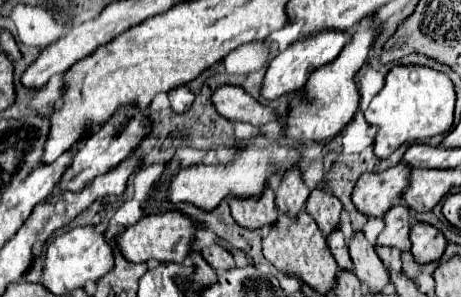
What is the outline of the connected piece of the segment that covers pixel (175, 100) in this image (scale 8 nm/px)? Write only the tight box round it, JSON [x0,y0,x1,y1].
[168,86,194,112]

